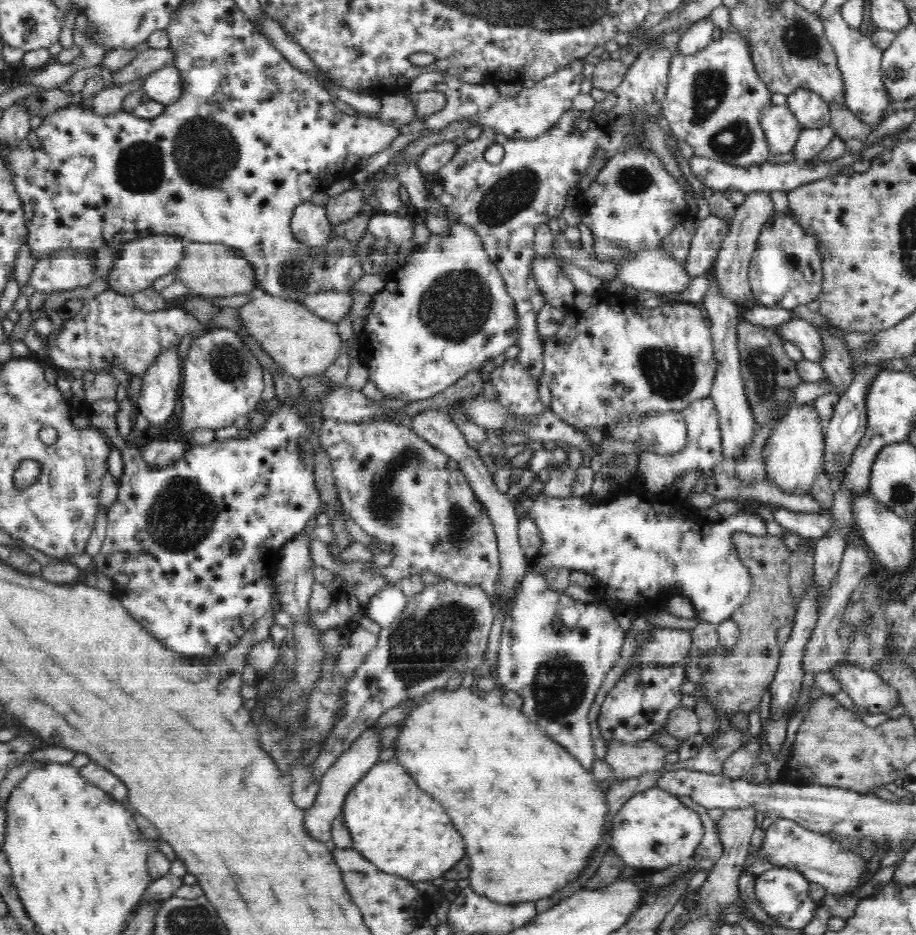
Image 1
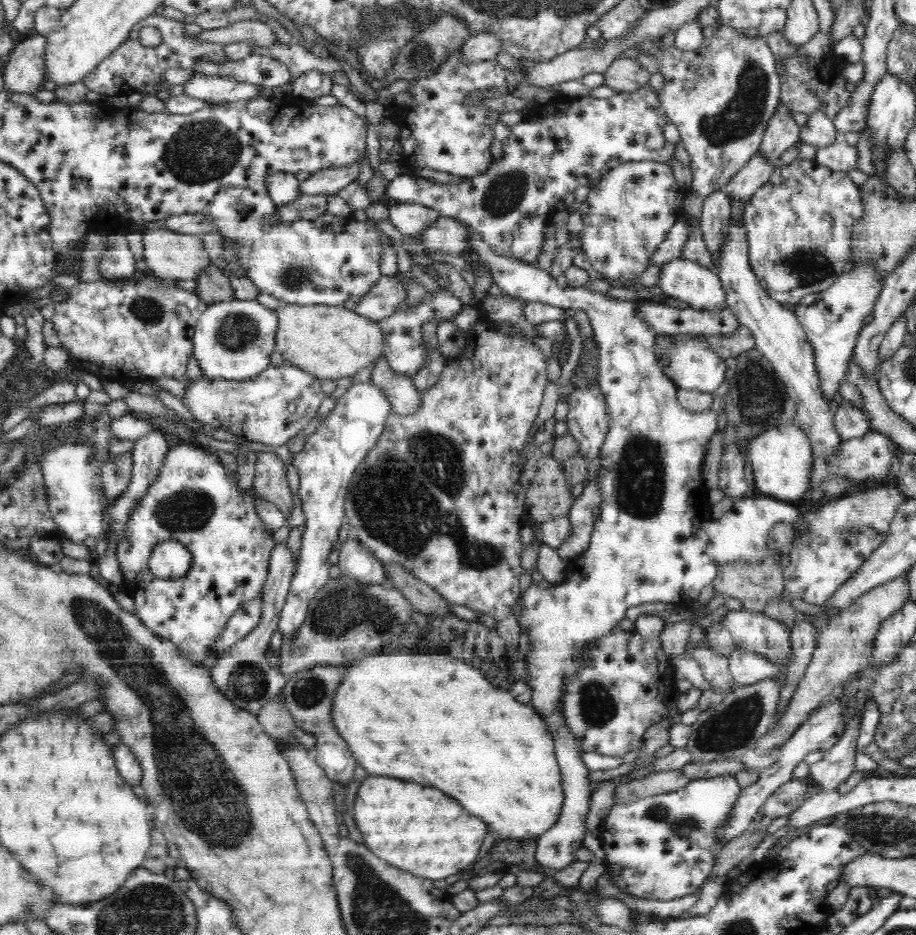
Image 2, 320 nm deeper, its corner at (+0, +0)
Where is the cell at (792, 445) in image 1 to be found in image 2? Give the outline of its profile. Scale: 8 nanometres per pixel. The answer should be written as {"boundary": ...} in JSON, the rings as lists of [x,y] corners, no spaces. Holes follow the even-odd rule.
{"boundary":[[[795,421],[776,428],[768,429],[766,432],[755,436],[749,442],[747,457],[752,462],[754,484],[758,492],[766,494],[781,501],[792,502],[804,497],[804,493],[811,488],[811,466],[813,463],[813,450],[811,441],[803,428]]]}

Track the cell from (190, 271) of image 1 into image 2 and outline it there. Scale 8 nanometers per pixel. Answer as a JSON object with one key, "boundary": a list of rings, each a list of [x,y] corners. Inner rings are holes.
{"boundary":[[[154,229],[141,232],[143,238],[143,259],[154,277],[168,280],[196,280],[210,265],[208,252],[204,249],[200,235],[177,233],[170,229]]]}

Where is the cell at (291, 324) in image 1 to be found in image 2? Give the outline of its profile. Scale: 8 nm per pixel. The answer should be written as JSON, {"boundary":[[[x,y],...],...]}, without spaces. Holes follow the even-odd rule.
{"boundary":[[[282,304],[276,309],[277,334],[276,351],[282,354],[285,362],[317,376],[319,379],[339,379],[352,377],[362,368],[375,364],[384,352],[384,338],[380,323],[354,313],[342,305],[293,305]]]}

